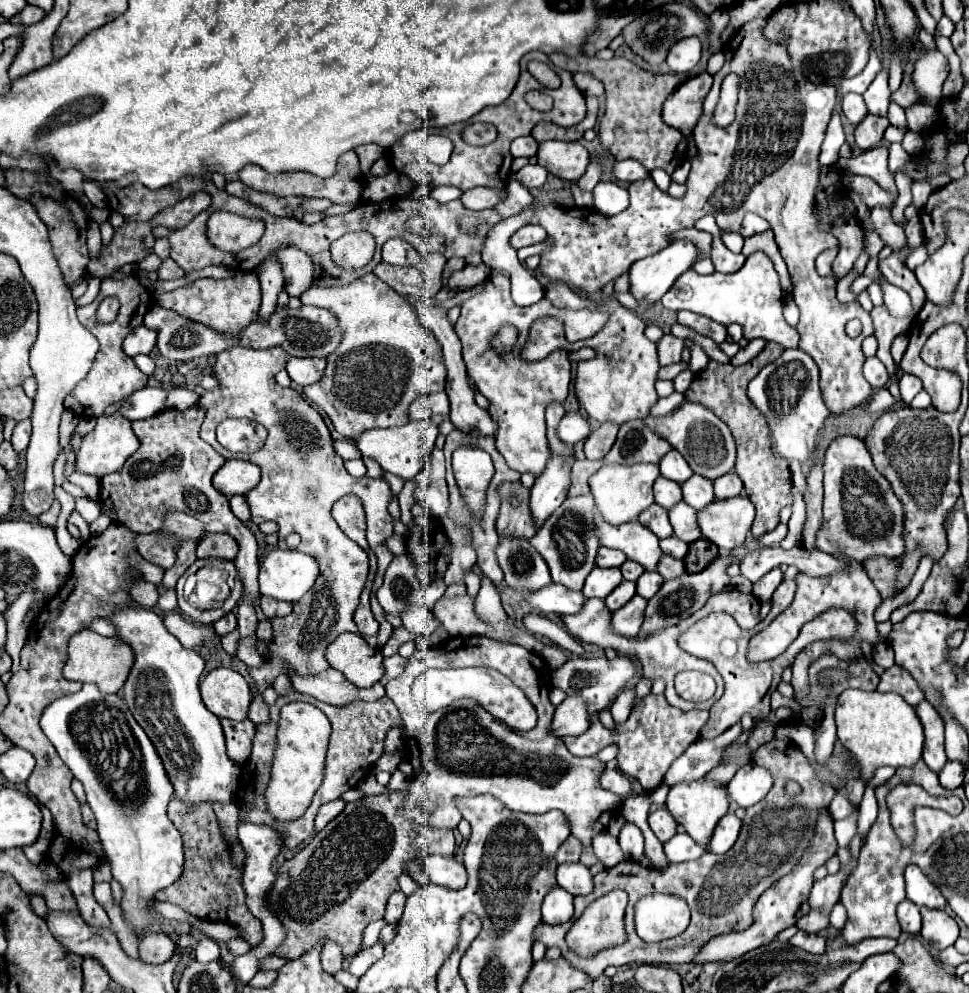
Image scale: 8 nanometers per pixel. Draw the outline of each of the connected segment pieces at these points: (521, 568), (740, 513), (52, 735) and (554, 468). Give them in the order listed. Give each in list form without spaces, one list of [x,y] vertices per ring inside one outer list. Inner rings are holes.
[[[502,538],[496,556],[506,584],[518,592],[532,592],[552,582],[546,562],[528,540]]]
[[[746,496],[714,500],[698,512],[702,536],[720,550],[734,550],[744,544],[754,522],[754,504]]]
[[[84,684],[76,694],[62,696],[46,706],[40,716],[40,728],[84,786],[112,876],[124,892],[120,900],[124,920],[134,936],[142,938],[154,922],[148,902],[154,900],[158,890],[174,884],[184,866],[180,832],[166,816],[172,784],[162,760],[126,702],[116,694],[98,692],[94,684]]]
[[[552,454],[546,472],[534,482],[530,490],[530,512],[536,528],[540,528],[548,516],[566,500],[570,488],[570,468],[572,462],[558,460],[558,456]]]

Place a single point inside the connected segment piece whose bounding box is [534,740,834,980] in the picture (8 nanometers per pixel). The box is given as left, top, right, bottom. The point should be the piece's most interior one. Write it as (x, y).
(721, 892)

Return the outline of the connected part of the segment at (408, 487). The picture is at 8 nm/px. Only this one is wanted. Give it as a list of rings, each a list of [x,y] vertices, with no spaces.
[[[408,480],[398,496],[398,502],[400,502],[400,510],[402,510],[402,522],[410,522],[412,520],[412,514],[410,514],[410,508],[414,504],[414,490],[416,490],[416,480]]]

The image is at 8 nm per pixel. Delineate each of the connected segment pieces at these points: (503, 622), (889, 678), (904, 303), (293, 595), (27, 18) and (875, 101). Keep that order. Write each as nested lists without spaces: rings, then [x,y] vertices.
[[[482,576],[482,588],[476,596],[476,608],[478,608],[478,616],[482,616],[482,620],[486,620],[486,624],[490,624],[494,628],[494,640],[506,642],[506,632],[510,628],[508,624],[508,614],[504,612],[502,604],[500,604],[500,594],[496,590],[496,586]]]
[[[892,666],[888,668],[882,676],[880,676],[880,684],[878,684],[880,692],[896,692],[900,694],[910,706],[918,706],[924,700],[924,692],[918,688],[916,680],[900,666]]]
[[[882,282],[882,290],[884,290],[884,306],[892,316],[898,318],[912,318],[912,302],[908,292],[904,292],[902,288],[890,284],[890,282]]]
[[[274,548],[260,564],[258,582],[260,594],[296,602],[300,600],[318,578],[318,562],[298,550]]]
[[[26,6],[22,12],[18,12],[18,16],[14,16],[10,22],[12,24],[24,24],[24,26],[32,26],[36,22],[40,22],[46,16],[46,12],[42,8],[36,6]]]
[[[882,70],[874,82],[868,86],[868,90],[862,94],[866,100],[868,112],[874,116],[886,116],[888,104],[890,104],[890,88],[888,88],[888,72]]]

